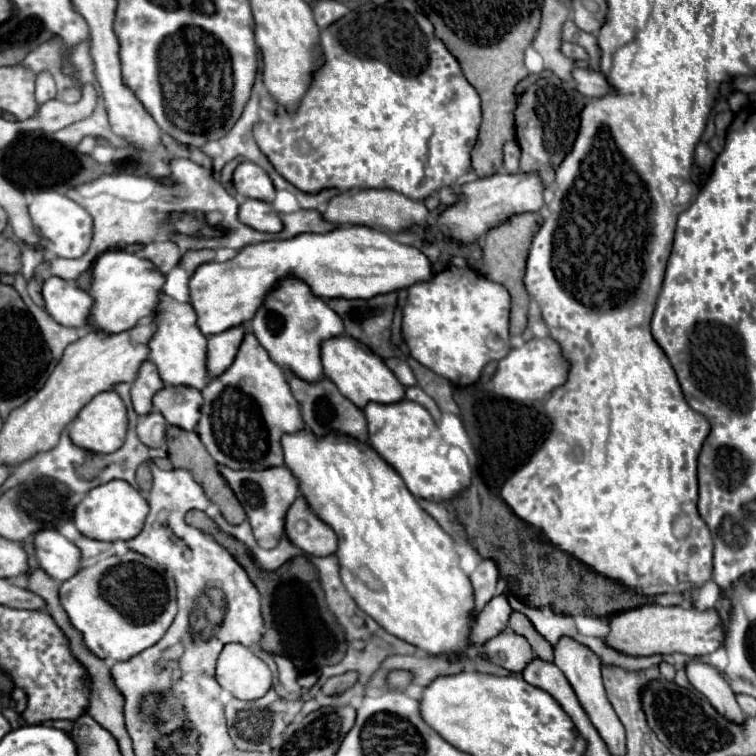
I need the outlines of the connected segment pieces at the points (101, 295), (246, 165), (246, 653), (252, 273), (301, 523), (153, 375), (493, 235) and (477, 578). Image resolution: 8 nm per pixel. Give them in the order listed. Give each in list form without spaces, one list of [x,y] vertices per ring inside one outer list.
[[[105,251],[93,265],[93,281],[89,289],[89,295],[93,297],[93,307],[87,329],[103,331],[107,335],[133,329],[141,319],[155,313],[163,283],[165,277],[155,271],[155,265],[151,261],[127,251]]]
[[[251,161],[239,163],[239,167],[233,173],[233,185],[237,193],[241,193],[243,197],[251,197],[251,199],[267,201],[267,203],[273,203],[277,193],[269,175]]]
[[[229,643],[217,659],[217,683],[233,697],[251,701],[271,689],[271,671],[249,647]]]
[[[353,225],[353,227],[339,227],[323,235],[315,233],[303,233],[285,241],[267,241],[257,243],[241,249],[233,259],[225,263],[203,263],[195,269],[193,277],[189,279],[189,293],[191,293],[191,305],[197,313],[197,327],[203,335],[215,335],[223,333],[231,327],[245,325],[253,319],[259,303],[263,303],[263,295],[271,291],[281,277],[297,277],[305,281],[311,291],[317,297],[343,297],[343,299],[369,299],[379,293],[389,293],[395,289],[405,289],[411,283],[427,281],[431,279],[431,263],[427,257],[411,245],[401,245],[395,239],[391,239],[385,233],[379,233],[365,225]]]
[[[297,497],[287,511],[285,535],[307,555],[327,557],[337,551],[335,533],[319,517],[311,515],[303,497]]]
[[[145,361],[139,367],[137,379],[131,383],[131,401],[137,415],[147,415],[153,411],[151,397],[163,387],[163,381],[151,361]]]
[[[523,213],[523,215],[513,215],[511,219],[507,219],[507,223],[491,229],[485,235],[485,247],[483,247],[483,257],[479,263],[479,273],[491,281],[503,285],[509,291],[509,295],[511,295],[511,319],[509,319],[511,335],[521,335],[527,327],[529,295],[523,287],[523,271],[525,271],[527,247],[531,245],[531,239],[533,239],[535,231],[539,229],[539,225],[541,225],[539,213]]]
[[[485,559],[479,563],[479,567],[471,573],[471,585],[473,585],[473,595],[475,595],[475,609],[471,611],[471,617],[477,617],[481,609],[495,597],[497,593],[497,567],[491,559]]]

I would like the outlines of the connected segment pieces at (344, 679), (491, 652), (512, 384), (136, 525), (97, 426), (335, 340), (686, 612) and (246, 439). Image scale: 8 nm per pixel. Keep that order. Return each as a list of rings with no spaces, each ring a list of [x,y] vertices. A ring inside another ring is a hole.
[[[349,671],[345,675],[337,675],[337,677],[331,677],[325,681],[325,685],[321,687],[321,691],[325,695],[339,695],[343,691],[347,691],[349,687],[353,687],[357,683],[357,673]]]
[[[505,629],[503,635],[489,639],[481,647],[481,657],[491,661],[493,665],[499,665],[511,673],[521,675],[525,671],[525,667],[531,663],[533,651],[531,651],[527,639]]]
[[[551,337],[547,339],[531,339],[519,349],[511,349],[507,357],[503,357],[493,375],[493,393],[511,401],[537,401],[551,395],[551,391],[563,385],[567,379],[567,361],[559,351],[559,343]]]
[[[109,481],[103,483],[95,489],[91,489],[75,507],[73,519],[75,527],[89,539],[99,539],[99,541],[127,541],[139,535],[143,529],[143,521],[149,513],[145,497],[133,489],[127,481]]]
[[[105,391],[105,393],[95,395],[67,427],[67,433],[73,445],[93,451],[93,453],[117,451],[125,441],[125,431],[127,431],[127,409],[115,391]]]
[[[345,333],[325,339],[321,343],[321,361],[323,361],[323,373],[357,407],[365,407],[369,401],[397,403],[405,397],[405,387],[395,379],[393,371],[385,365],[385,361],[379,355],[375,355],[367,345],[363,345],[361,341],[345,335]]]
[[[641,605],[609,619],[609,635],[605,643],[623,655],[645,657],[645,655],[669,655],[683,653],[689,657],[713,653],[723,645],[725,629],[715,609],[697,611],[695,607],[661,607],[661,605]]]
[[[251,331],[245,333],[233,365],[223,375],[211,379],[201,393],[203,393],[203,407],[201,407],[201,419],[197,425],[197,435],[207,447],[209,455],[219,465],[227,465],[231,469],[267,469],[267,467],[283,465],[283,451],[279,443],[281,435],[295,433],[305,427],[299,415],[299,405],[291,395],[283,369],[267,355],[263,345],[255,339]]]

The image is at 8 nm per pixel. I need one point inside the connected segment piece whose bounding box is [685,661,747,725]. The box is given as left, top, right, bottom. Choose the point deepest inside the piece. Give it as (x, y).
(705, 679)

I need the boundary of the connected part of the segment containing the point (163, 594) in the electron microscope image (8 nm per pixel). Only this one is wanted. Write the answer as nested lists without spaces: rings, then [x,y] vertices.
[[[127,551],[121,559],[109,557],[93,567],[81,567],[71,579],[61,583],[59,599],[71,625],[83,635],[89,653],[113,661],[129,661],[155,645],[177,615],[173,579],[167,579],[157,563],[135,551]]]

